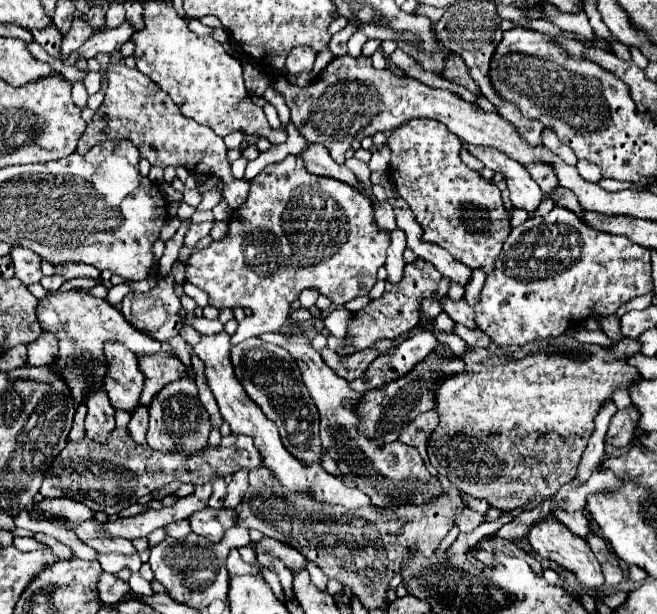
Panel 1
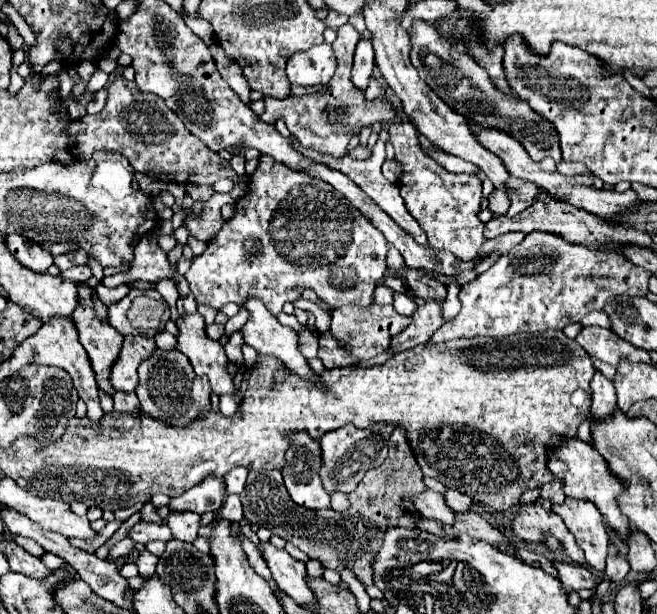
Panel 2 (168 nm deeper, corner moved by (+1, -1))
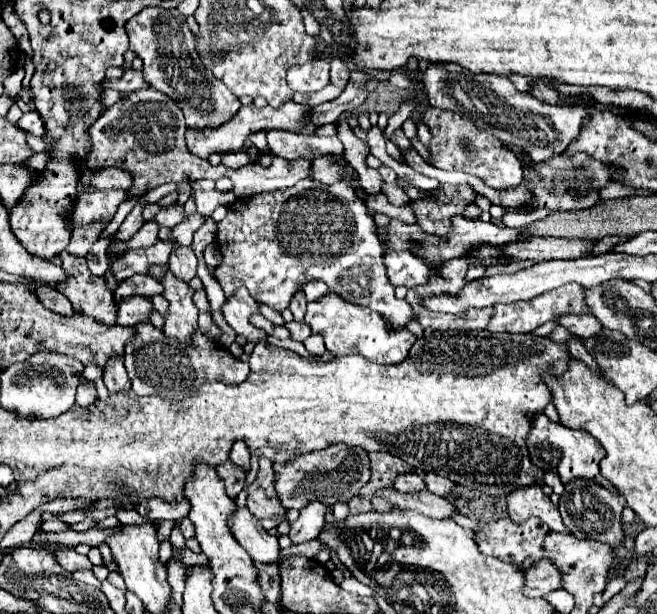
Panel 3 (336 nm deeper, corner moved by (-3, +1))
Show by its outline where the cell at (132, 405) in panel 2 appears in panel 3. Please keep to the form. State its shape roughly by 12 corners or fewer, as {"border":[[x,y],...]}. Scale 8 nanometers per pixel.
{"border":[[121,358],[103,366],[103,382],[109,392],[131,390]]}

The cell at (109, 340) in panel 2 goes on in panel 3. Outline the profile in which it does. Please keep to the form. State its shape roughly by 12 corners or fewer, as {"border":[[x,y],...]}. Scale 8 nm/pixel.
{"border":[[63,250],[67,278],[57,286],[85,316],[115,324],[105,280],[85,258]]}

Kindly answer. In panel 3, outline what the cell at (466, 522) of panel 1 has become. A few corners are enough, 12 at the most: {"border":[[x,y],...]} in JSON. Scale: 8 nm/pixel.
{"border":[[413,472],[395,476],[393,488],[399,492],[425,490],[421,476]]}

